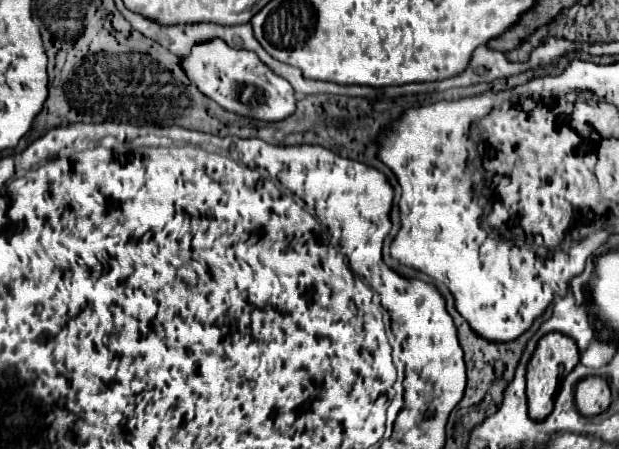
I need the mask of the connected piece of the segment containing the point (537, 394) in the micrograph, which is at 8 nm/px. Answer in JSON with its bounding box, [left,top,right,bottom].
[527,333,579,421]

